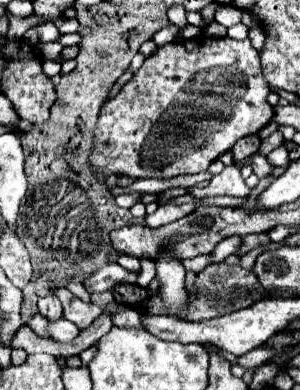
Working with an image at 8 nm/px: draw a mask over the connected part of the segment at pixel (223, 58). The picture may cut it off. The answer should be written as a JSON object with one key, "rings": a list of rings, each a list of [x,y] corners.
{"rings":[[[200,34],[194,40],[184,40],[184,42],[170,42],[162,48],[156,50],[156,54],[152,54],[150,58],[144,60],[144,64],[140,66],[140,70],[136,70],[132,74],[132,78],[122,86],[122,90],[118,92],[118,96],[114,96],[112,100],[108,100],[102,110],[100,110],[100,118],[96,124],[96,144],[94,150],[90,154],[90,164],[96,176],[130,176],[130,178],[174,178],[180,174],[198,174],[198,172],[206,172],[210,162],[216,160],[222,152],[228,152],[240,138],[250,136],[260,132],[274,116],[274,106],[266,100],[270,94],[270,86],[264,82],[262,70],[260,70],[260,60],[258,60],[258,50],[252,46],[252,40],[232,40],[232,38],[210,38],[206,34]]]}

